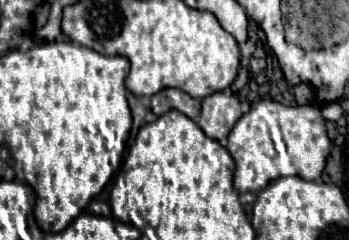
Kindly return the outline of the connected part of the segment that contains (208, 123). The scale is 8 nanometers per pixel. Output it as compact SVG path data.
M230 88L219 93L213 93L203 99L199 127L205 131L207 137L227 145L227 135L241 117L239 99Z

